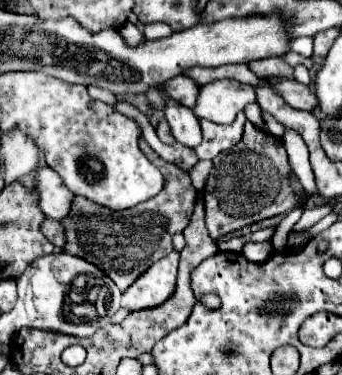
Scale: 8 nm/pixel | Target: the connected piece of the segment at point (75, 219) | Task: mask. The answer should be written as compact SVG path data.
M145 139L139 141L139 147L145 153L145 157L161 169L165 177L165 187L157 197L127 211L111 211L99 207L97 203L85 197L75 197L71 213L63 219L67 235L65 253L81 257L93 263L95 267L101 267L101 271L105 271L105 275L109 275L109 279L113 279L113 283L121 291L127 291L127 287L131 287L141 273L145 273L155 261L173 251L171 239L175 233L185 231L197 203L197 191L193 189L191 179L185 171L163 161L145 143Z

